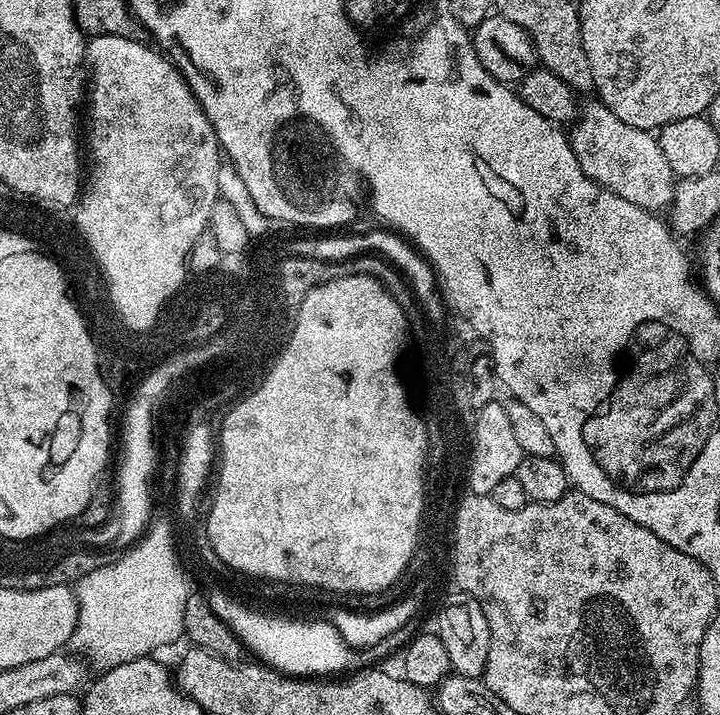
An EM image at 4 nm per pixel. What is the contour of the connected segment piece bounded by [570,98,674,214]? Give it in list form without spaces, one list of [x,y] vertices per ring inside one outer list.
[[[596,98],[579,109],[570,130],[578,166],[596,184],[609,188],[618,194],[618,198],[626,198],[626,202],[634,202],[634,206],[646,208],[653,214],[659,213],[659,208],[667,209],[671,205],[674,177],[670,162],[666,162],[666,154],[662,154],[659,139],[652,132],[638,130],[638,126],[626,126],[614,110]]]

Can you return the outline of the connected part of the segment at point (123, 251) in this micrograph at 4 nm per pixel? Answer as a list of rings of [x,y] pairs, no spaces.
[[[94,36],[87,41],[84,50],[84,62],[87,75],[90,77],[90,100],[92,96],[92,125],[88,128],[88,144],[86,140],[86,152],[92,155],[92,165],[86,168],[86,183],[78,197],[75,209],[82,215],[82,227],[84,236],[92,240],[92,248],[100,257],[104,269],[111,280],[112,296],[115,297],[116,307],[123,313],[124,320],[128,324],[142,328],[156,315],[157,305],[160,304],[172,288],[176,288],[176,280],[180,280],[180,256],[183,250],[192,243],[192,237],[200,231],[201,224],[208,216],[209,210],[214,210],[218,203],[220,191],[218,190],[218,166],[222,162],[222,149],[220,143],[216,141],[214,126],[206,118],[202,110],[200,101],[192,92],[191,86],[184,80],[184,75],[180,69],[172,63],[171,59],[163,51],[155,47],[147,48],[144,44],[139,44],[139,39],[130,36]]]

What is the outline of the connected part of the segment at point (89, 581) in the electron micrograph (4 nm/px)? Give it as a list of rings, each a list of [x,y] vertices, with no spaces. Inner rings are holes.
[[[152,524],[139,547],[121,552],[117,560],[109,559],[100,567],[100,580],[83,576],[74,588],[80,609],[70,644],[81,648],[83,659],[96,670],[147,657],[155,648],[164,648],[184,636],[184,580],[173,564],[168,527]]]

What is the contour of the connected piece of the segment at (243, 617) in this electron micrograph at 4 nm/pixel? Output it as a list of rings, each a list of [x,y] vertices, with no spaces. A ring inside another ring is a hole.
[[[220,586],[210,591],[212,600],[210,607],[222,622],[226,622],[234,630],[249,653],[253,652],[267,667],[293,678],[336,678],[341,674],[355,674],[361,670],[371,669],[379,660],[392,656],[401,651],[412,640],[414,635],[411,627],[398,629],[384,640],[367,650],[352,648],[341,637],[320,636],[320,618],[310,620],[283,620],[280,616],[259,616],[255,607],[230,602],[230,594]],[[264,659],[264,660],[263,660]]]

